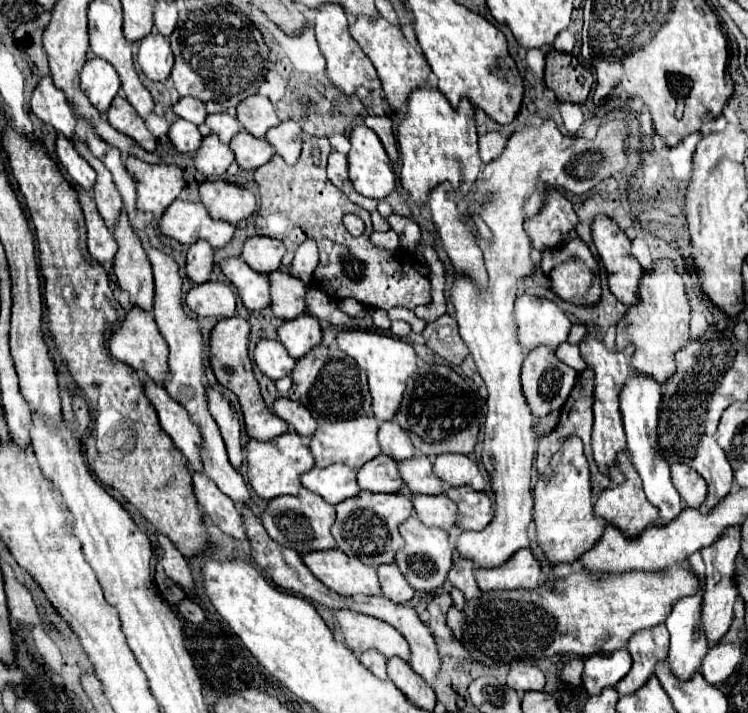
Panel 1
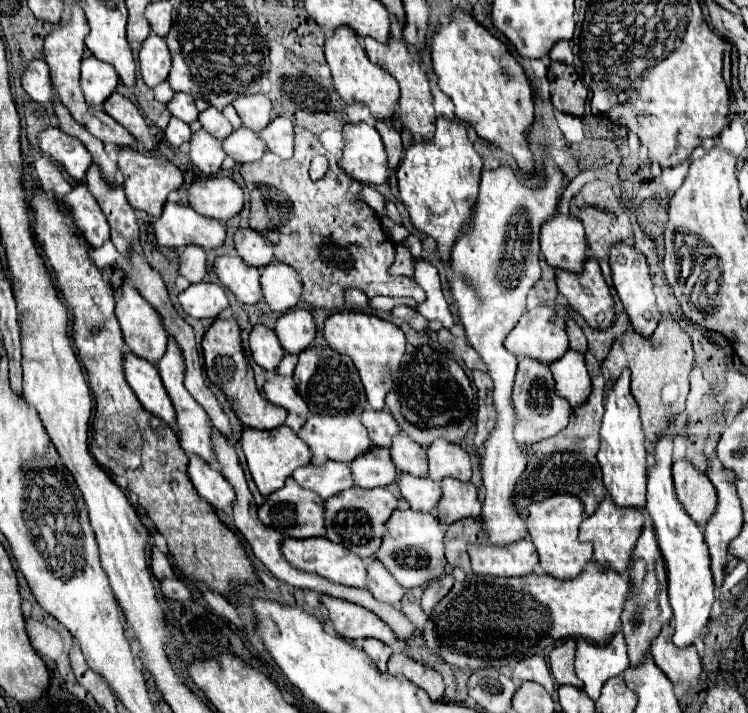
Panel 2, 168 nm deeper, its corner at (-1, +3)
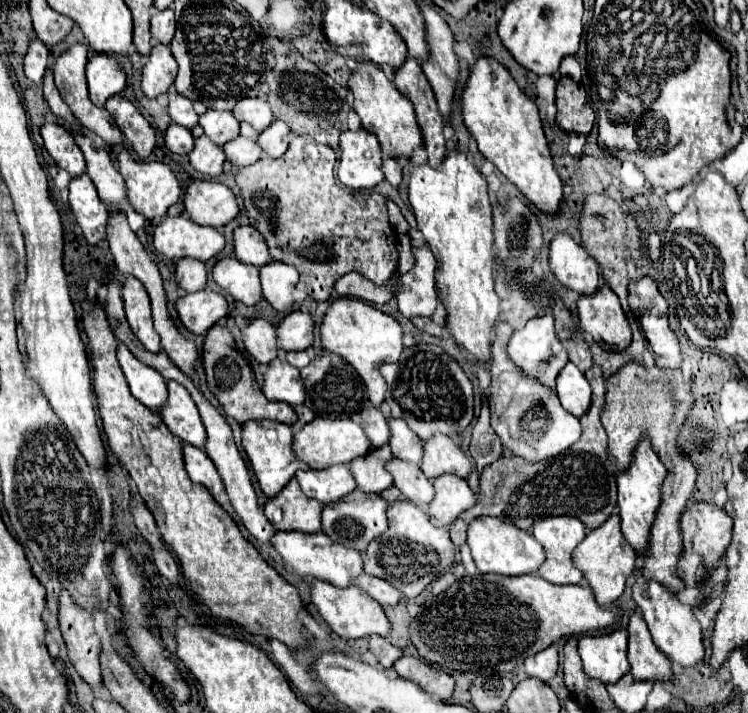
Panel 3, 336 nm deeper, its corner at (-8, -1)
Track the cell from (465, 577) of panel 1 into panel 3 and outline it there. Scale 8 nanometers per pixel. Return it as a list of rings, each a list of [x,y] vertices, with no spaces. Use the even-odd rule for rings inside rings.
[[[592,364],[590,370],[586,370],[586,378],[592,386],[592,406],[582,416],[582,436],[576,444],[572,444],[572,452],[558,454],[554,458],[546,458],[540,462],[528,462],[520,456],[514,456],[510,452],[504,452],[496,462],[488,464],[480,476],[480,498],[470,512],[464,512],[462,518],[458,518],[458,524],[450,528],[452,542],[460,548],[466,538],[468,528],[468,516],[506,516],[508,524],[514,524],[526,532],[530,532],[532,524],[536,520],[542,520],[544,516],[560,516],[560,514],[572,514],[578,516],[588,530],[598,528],[606,522],[606,518],[616,508],[616,466],[608,454],[608,436],[602,426],[602,410],[606,402],[606,382],[602,376],[602,370],[598,364]]]

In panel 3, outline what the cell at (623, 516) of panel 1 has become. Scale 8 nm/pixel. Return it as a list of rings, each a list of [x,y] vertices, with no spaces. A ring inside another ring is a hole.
[[[612,514],[602,526],[590,530],[586,534],[586,538],[572,552],[572,560],[584,572],[584,578],[588,580],[588,584],[594,588],[598,604],[614,602],[624,592],[626,580],[632,574],[632,570],[634,570],[636,556],[638,556],[638,552],[622,536],[620,516],[618,514]]]

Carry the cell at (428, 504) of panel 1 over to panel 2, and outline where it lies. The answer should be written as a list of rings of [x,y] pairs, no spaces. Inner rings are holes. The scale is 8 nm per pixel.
[[[407,472],[399,478],[399,492],[409,502],[411,508],[421,512],[435,512],[435,506],[441,498],[441,486],[439,482],[431,478],[417,478]]]

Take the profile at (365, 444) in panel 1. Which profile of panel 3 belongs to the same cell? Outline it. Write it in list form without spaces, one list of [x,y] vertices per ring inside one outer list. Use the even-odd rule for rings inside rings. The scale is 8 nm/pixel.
[[[314,418],[306,424],[300,432],[294,434],[294,452],[300,456],[314,470],[324,470],[334,464],[348,464],[354,458],[366,456],[372,444],[364,434],[364,428],[352,420],[328,420],[328,418]]]

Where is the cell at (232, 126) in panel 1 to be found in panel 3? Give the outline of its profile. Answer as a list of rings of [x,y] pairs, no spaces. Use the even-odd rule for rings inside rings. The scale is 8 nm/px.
[[[208,110],[200,116],[200,126],[204,128],[204,134],[218,146],[224,146],[228,140],[238,136],[238,120],[232,116],[232,112]]]

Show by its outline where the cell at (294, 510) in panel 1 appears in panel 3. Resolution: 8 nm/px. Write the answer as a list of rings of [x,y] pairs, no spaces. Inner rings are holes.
[[[292,478],[290,484],[286,484],[286,488],[278,496],[266,502],[264,514],[276,530],[316,534],[322,530],[320,526],[322,508],[324,504],[314,498],[306,498],[296,478]]]

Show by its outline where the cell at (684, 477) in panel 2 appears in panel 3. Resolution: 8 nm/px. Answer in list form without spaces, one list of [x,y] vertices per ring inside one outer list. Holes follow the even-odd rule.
[[[700,500],[686,506],[680,516],[680,528],[684,536],[684,560],[680,562],[680,576],[686,580],[688,586],[694,586],[694,580],[702,576],[702,568],[712,572],[718,566],[718,558],[732,538],[732,518],[726,514],[724,508]]]

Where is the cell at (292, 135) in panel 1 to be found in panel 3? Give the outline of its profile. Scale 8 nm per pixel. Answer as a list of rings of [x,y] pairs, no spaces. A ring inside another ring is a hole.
[[[274,120],[264,132],[260,132],[258,144],[270,158],[280,158],[290,146],[290,134],[290,128],[282,120]]]

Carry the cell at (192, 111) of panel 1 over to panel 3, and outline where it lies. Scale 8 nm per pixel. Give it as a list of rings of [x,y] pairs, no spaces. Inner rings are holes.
[[[170,92],[170,106],[168,106],[168,114],[172,118],[172,122],[184,126],[184,128],[194,128],[198,124],[198,114],[192,108],[192,100],[186,96],[180,96],[178,92]]]

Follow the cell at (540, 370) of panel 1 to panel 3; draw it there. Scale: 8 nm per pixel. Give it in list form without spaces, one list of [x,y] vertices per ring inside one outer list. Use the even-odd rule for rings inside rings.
[[[500,322],[496,328],[496,338],[491,343],[490,424],[500,436],[502,444],[526,460],[556,456],[580,438],[580,422],[560,406],[560,400],[552,388],[526,376],[516,364],[512,364],[506,353],[512,333],[513,328],[508,323]]]

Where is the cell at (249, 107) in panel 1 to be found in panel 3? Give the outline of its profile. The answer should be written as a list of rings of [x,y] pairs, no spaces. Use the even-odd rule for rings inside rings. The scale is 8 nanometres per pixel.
[[[242,98],[234,106],[232,114],[236,116],[236,120],[248,122],[256,132],[266,130],[274,120],[270,104],[266,100],[262,100],[262,98]]]

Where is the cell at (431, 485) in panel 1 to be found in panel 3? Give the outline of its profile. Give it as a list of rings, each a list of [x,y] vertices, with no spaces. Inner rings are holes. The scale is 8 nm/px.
[[[390,418],[390,430],[392,430],[392,438],[390,438],[392,454],[404,462],[412,462],[420,466],[424,442],[418,440],[418,436],[414,436],[414,432],[408,428],[404,420]]]

